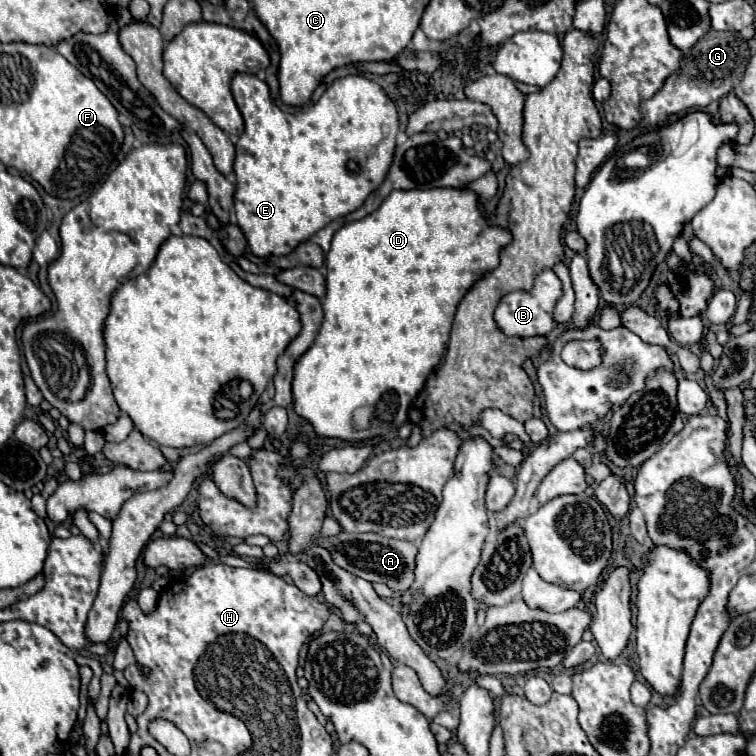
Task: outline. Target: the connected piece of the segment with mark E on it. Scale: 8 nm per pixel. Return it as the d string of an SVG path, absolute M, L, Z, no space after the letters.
M237 74L231 90L245 120L245 132L235 146L237 156L233 164L237 174L235 214L255 256L291 254L331 220L357 210L367 196L383 184L395 152L399 116L383 88L363 74L337 78L313 106L297 114L277 108L271 100L269 86L253 74Z

